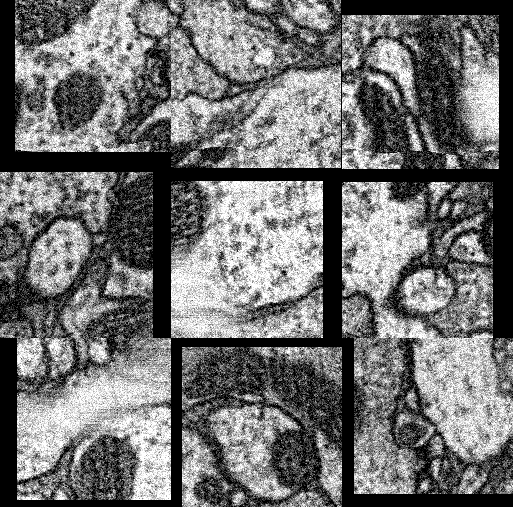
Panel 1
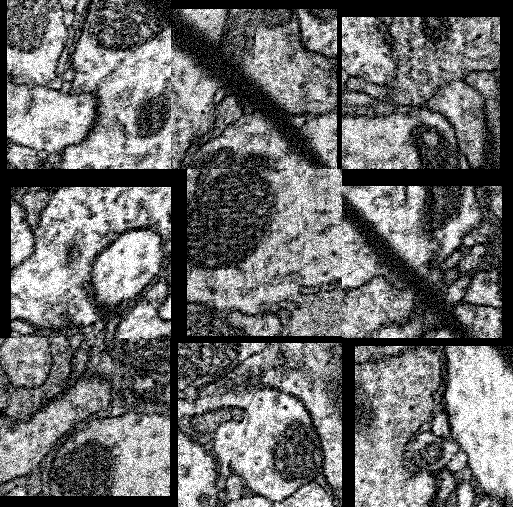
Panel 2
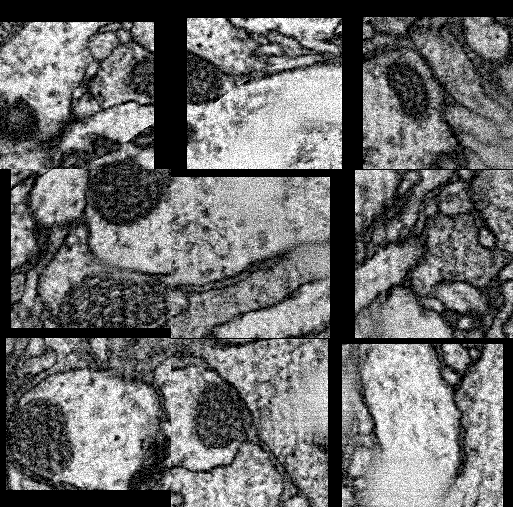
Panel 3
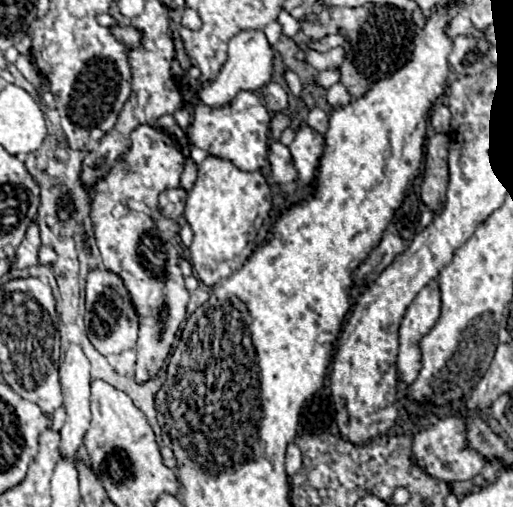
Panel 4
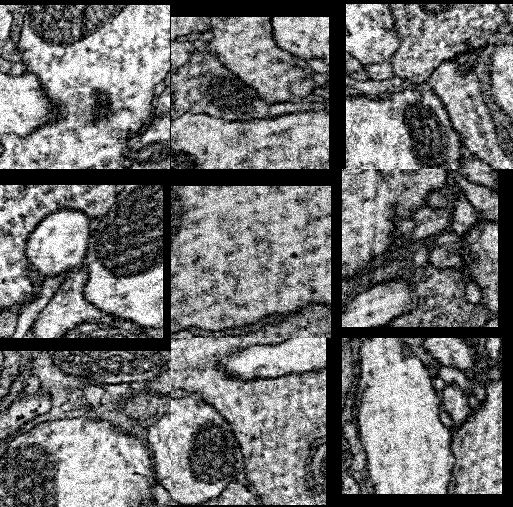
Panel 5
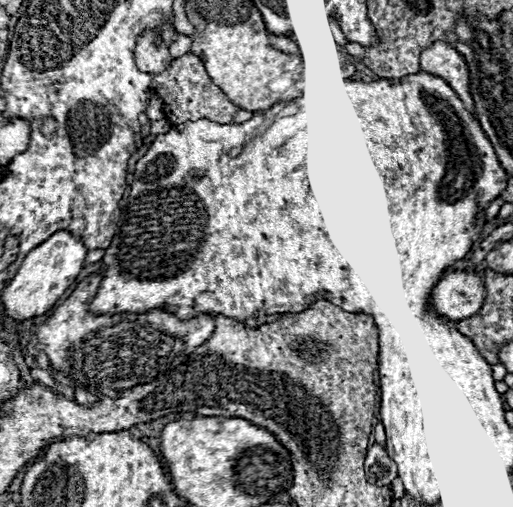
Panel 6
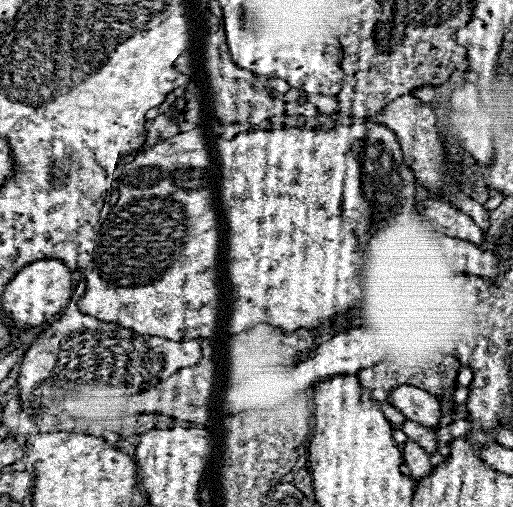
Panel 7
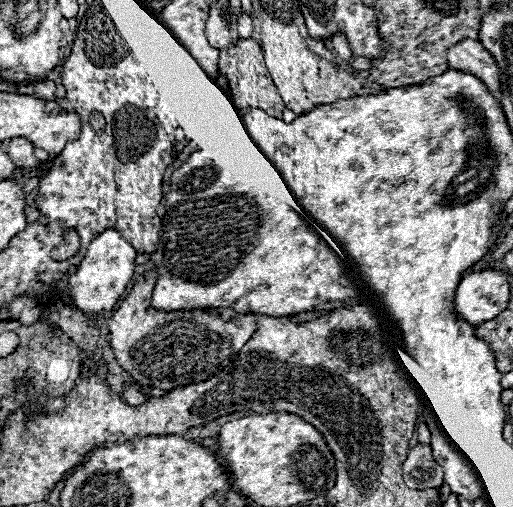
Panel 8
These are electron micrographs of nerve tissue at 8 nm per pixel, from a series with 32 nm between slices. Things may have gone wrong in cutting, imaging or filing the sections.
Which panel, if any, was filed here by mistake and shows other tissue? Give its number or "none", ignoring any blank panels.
4

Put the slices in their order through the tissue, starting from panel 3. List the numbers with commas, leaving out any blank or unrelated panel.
3, 5, 7, 2, 1, 6, 8

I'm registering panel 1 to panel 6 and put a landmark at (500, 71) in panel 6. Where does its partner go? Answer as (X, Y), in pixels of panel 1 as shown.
(443, 62)

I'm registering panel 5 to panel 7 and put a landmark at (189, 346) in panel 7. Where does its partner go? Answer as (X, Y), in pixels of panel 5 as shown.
(182, 335)

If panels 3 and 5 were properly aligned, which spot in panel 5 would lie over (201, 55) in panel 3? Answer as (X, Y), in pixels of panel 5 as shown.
(243, 75)

